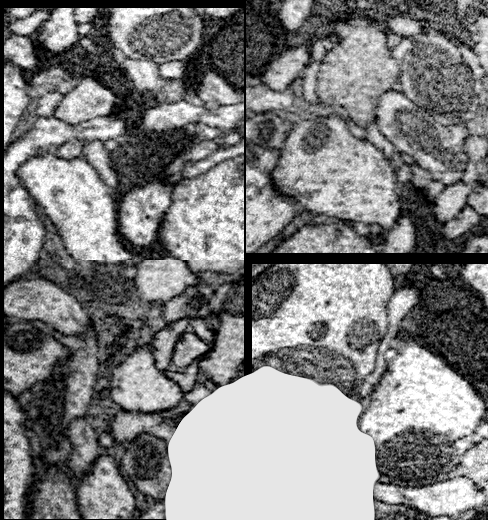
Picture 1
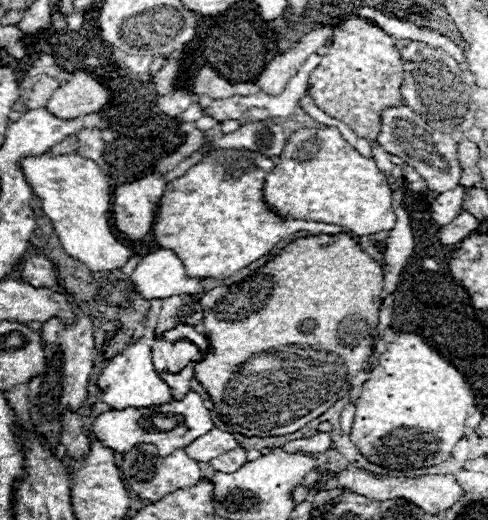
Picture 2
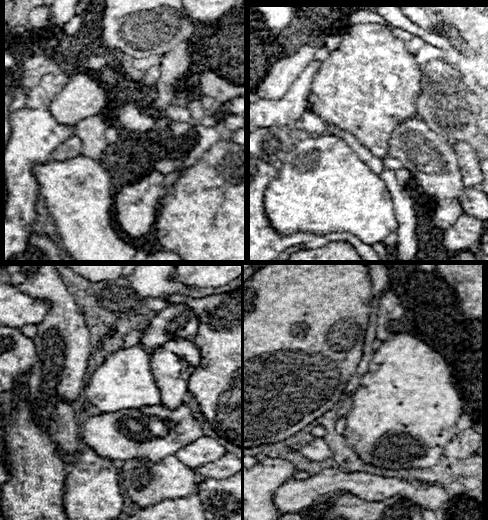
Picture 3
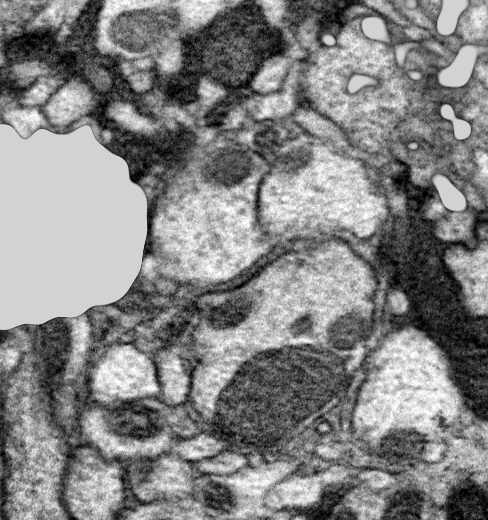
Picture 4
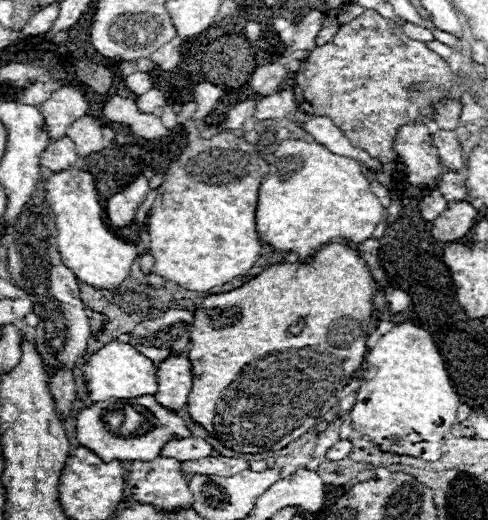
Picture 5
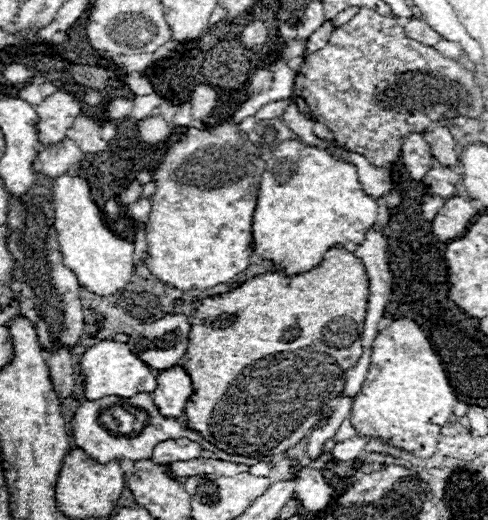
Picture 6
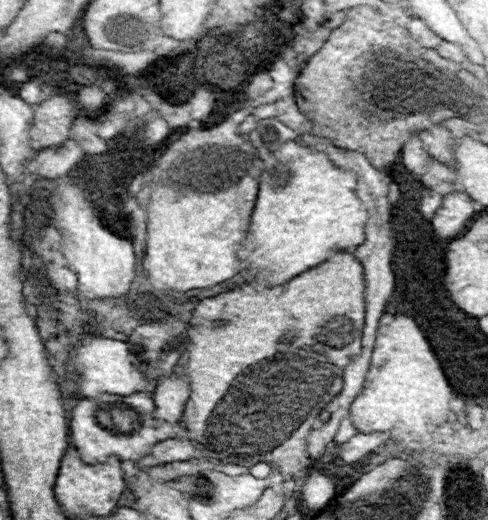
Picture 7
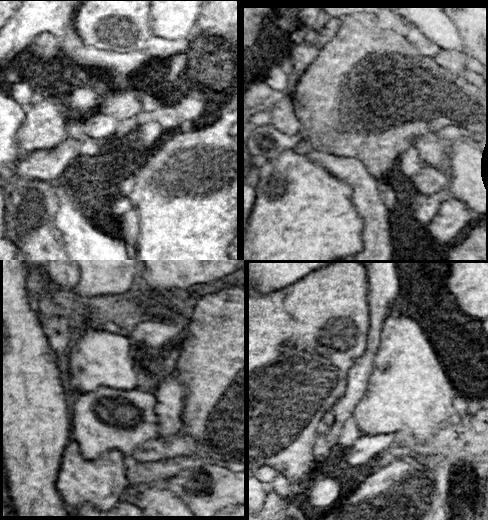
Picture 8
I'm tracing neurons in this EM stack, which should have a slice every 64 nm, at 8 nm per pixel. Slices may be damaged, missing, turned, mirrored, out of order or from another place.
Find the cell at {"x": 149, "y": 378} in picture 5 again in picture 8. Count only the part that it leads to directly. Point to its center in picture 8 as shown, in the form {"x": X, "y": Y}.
{"x": 101, "y": 359}

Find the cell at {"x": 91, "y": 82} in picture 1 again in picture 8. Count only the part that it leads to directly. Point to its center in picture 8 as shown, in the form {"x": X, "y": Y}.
{"x": 45, "y": 128}

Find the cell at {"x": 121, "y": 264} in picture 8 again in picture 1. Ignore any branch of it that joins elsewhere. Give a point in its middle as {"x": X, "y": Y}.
{"x": 75, "y": 199}

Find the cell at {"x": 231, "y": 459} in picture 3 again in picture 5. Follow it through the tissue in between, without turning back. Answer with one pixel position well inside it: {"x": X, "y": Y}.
{"x": 210, "y": 466}

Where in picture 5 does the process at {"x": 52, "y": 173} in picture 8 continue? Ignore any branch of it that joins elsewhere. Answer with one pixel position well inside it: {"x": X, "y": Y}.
{"x": 59, "y": 156}

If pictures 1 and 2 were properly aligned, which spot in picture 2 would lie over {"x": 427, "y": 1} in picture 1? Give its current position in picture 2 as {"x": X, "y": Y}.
{"x": 425, "y": 8}

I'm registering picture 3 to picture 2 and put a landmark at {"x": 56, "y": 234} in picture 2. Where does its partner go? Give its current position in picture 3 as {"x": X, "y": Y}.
{"x": 60, "y": 233}

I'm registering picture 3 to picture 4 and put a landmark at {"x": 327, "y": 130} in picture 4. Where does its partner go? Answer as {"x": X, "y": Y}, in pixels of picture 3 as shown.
{"x": 332, "y": 136}

